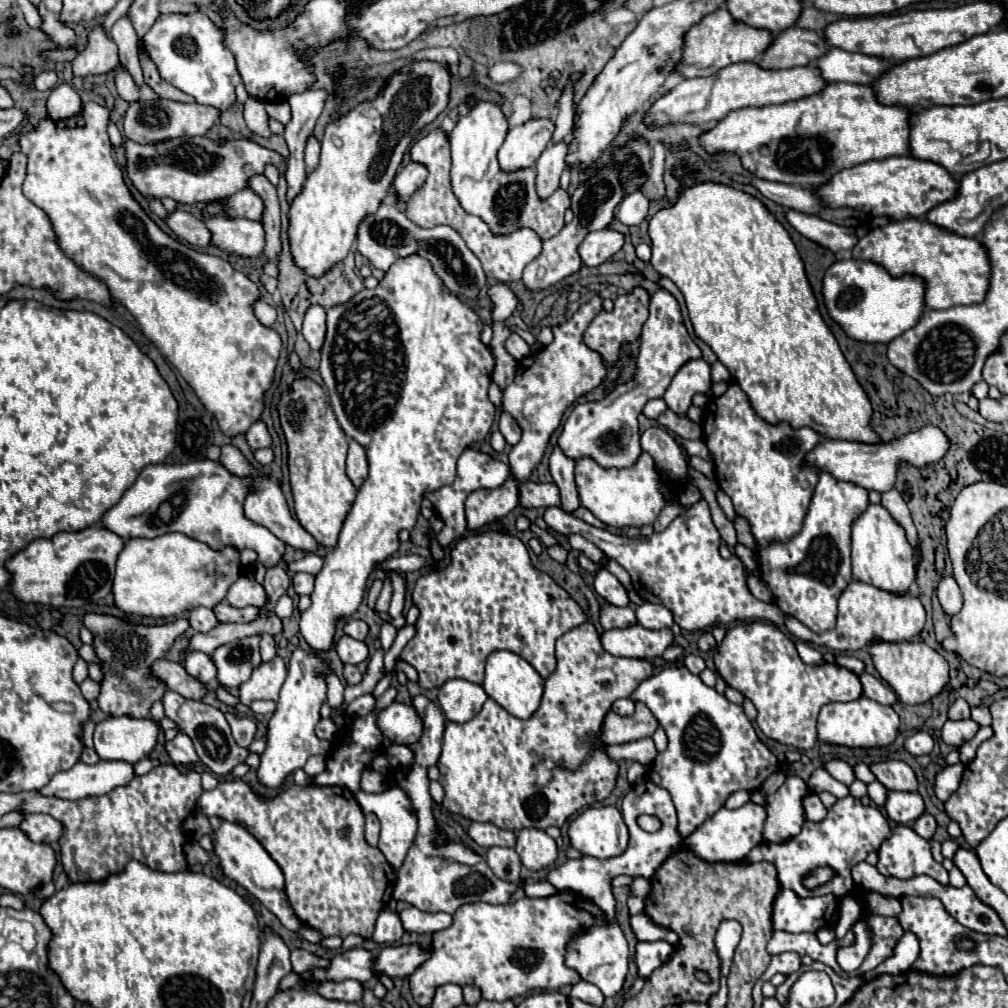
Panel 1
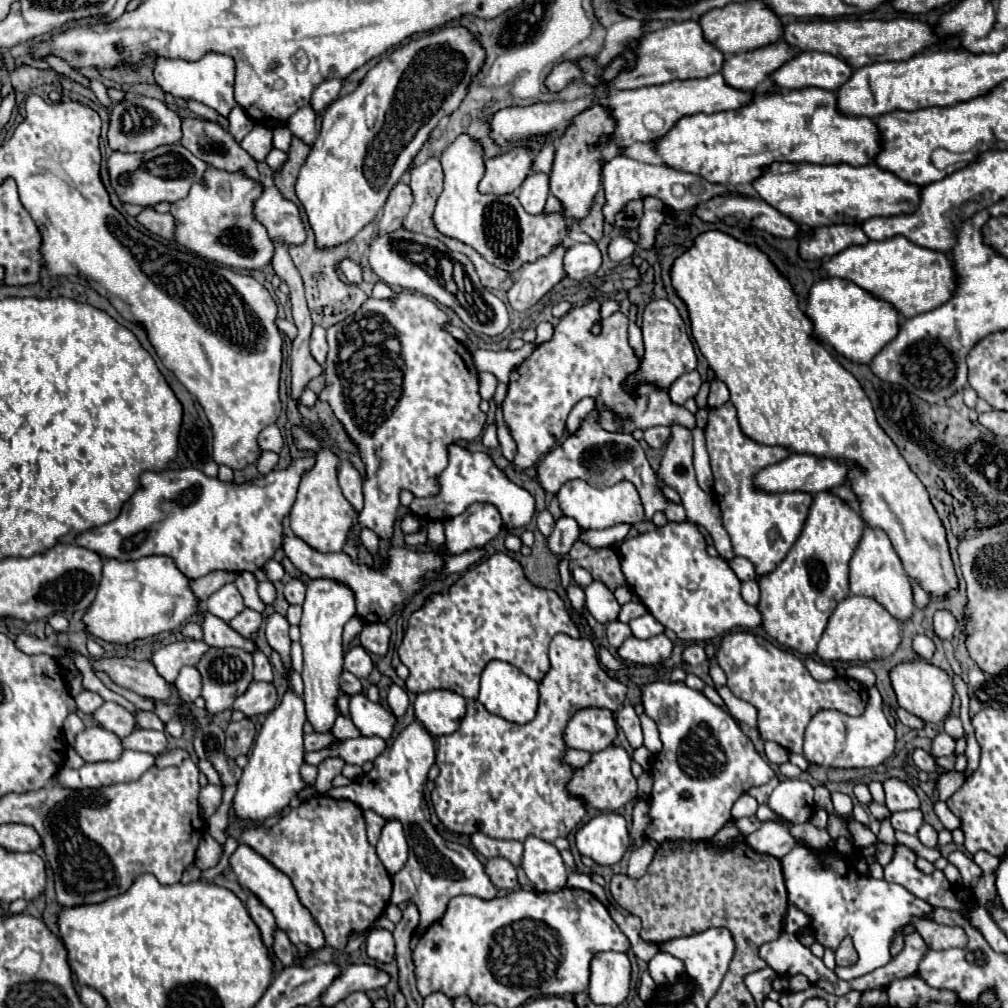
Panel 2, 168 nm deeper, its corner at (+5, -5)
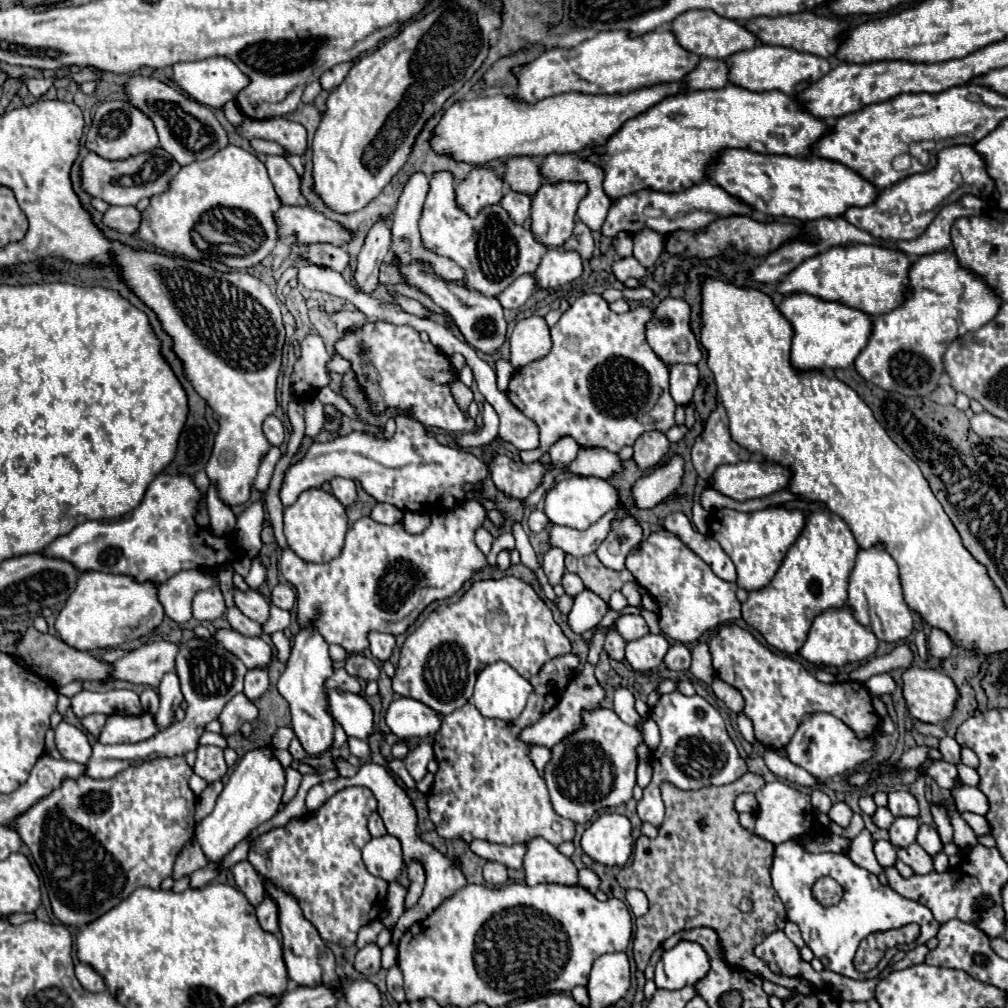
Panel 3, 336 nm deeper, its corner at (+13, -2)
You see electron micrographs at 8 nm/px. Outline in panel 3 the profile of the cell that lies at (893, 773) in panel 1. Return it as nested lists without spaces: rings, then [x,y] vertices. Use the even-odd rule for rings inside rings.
[[[894,791],[888,795],[888,809],[894,817],[918,817],[918,801],[908,791]]]

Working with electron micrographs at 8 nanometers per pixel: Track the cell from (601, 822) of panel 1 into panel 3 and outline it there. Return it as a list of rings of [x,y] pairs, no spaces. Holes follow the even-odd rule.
[[[604,813],[582,835],[582,849],[596,863],[624,867],[632,855],[632,825],[626,815]]]

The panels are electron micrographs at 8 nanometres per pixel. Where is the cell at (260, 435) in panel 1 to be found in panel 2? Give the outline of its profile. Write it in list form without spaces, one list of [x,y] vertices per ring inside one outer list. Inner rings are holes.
[[[276,424],[266,426],[266,428],[260,432],[260,436],[258,436],[258,446],[260,446],[260,450],[280,452],[282,442],[284,442],[284,440],[282,440],[282,434],[280,434],[280,430],[276,428]]]

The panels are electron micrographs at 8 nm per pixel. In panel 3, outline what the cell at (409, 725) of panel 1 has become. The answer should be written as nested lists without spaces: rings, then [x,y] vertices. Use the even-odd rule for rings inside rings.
[[[340,689],[326,691],[328,713],[346,731],[348,737],[366,739],[372,733],[372,707],[362,695]]]

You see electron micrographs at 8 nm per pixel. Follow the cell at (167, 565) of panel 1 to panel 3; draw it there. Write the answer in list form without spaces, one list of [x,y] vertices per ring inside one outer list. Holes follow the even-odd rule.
[[[82,573],[72,597],[64,603],[56,617],[58,637],[78,651],[112,649],[126,641],[140,639],[160,625],[164,619],[164,609],[156,595],[154,583],[136,583],[126,575],[110,573]]]

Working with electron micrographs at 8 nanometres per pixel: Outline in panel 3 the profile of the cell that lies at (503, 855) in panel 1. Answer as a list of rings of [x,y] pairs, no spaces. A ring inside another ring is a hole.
[[[488,861],[484,865],[484,879],[492,885],[504,885],[508,881],[508,875],[506,875],[506,867],[500,865],[500,863],[492,863]]]

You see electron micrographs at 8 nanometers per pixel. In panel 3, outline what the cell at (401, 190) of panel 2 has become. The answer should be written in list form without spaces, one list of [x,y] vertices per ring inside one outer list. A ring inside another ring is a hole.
[[[378,221],[366,237],[366,243],[358,255],[358,265],[354,271],[356,287],[362,293],[372,293],[378,287],[380,265],[386,263],[390,245],[392,245],[392,237],[390,237],[388,225],[384,221]]]

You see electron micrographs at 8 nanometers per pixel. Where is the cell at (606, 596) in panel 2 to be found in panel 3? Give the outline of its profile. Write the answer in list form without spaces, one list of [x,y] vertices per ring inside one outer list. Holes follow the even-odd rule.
[[[584,589],[576,599],[574,599],[574,607],[568,613],[568,625],[574,633],[582,635],[584,631],[596,627],[600,623],[600,619],[606,615],[608,605],[596,597],[596,593]]]

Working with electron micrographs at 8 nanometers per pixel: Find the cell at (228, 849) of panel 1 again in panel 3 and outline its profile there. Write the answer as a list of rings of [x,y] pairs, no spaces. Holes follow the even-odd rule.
[[[266,883],[266,891],[278,903],[278,909],[280,909],[280,931],[282,931],[282,943],[284,943],[284,963],[288,967],[290,979],[294,983],[298,983],[300,987],[332,985],[332,989],[338,989],[342,985],[342,981],[336,973],[334,953],[326,947],[326,943],[322,941],[322,937],[318,935],[314,925],[304,919],[296,899],[292,895],[280,891],[278,887],[270,885],[270,883]]]

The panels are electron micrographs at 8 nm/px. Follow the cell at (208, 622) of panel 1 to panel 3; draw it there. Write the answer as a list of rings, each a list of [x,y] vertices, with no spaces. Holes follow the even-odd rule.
[[[218,629],[216,639],[248,669],[268,669],[272,661],[272,647],[260,637],[246,637],[232,629]]]

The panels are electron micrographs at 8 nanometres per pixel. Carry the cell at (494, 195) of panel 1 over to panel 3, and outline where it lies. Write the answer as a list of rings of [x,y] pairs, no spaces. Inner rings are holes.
[[[442,171],[430,177],[430,191],[420,217],[420,237],[426,249],[452,259],[464,269],[464,287],[480,291],[486,297],[496,297],[520,275],[534,273],[542,255],[548,251],[536,241],[530,229],[524,229],[508,217],[500,205],[490,205],[478,213],[478,217],[468,217],[454,199],[452,175]]]

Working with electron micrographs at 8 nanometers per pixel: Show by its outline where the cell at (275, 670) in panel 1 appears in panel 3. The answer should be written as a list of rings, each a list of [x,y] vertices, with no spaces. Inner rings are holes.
[[[238,693],[232,701],[228,701],[228,705],[224,705],[218,721],[222,725],[222,735],[234,735],[240,731],[242,723],[246,721],[254,721],[258,717],[258,709],[252,701],[248,701],[244,697],[244,693]]]

